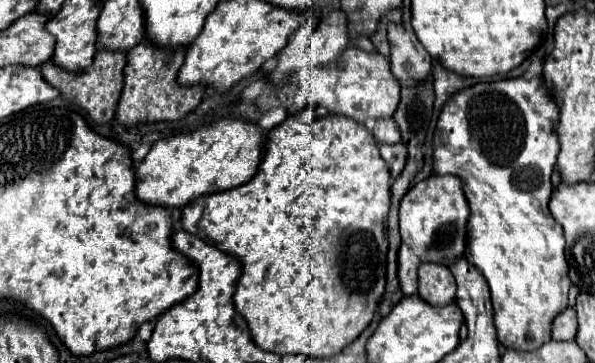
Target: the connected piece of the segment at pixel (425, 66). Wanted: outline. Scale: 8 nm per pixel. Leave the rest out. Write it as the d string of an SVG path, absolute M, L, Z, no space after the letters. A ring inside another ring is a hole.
M389 23L387 39L391 45L391 71L401 85L417 85L431 73L431 55L419 43L411 27Z

